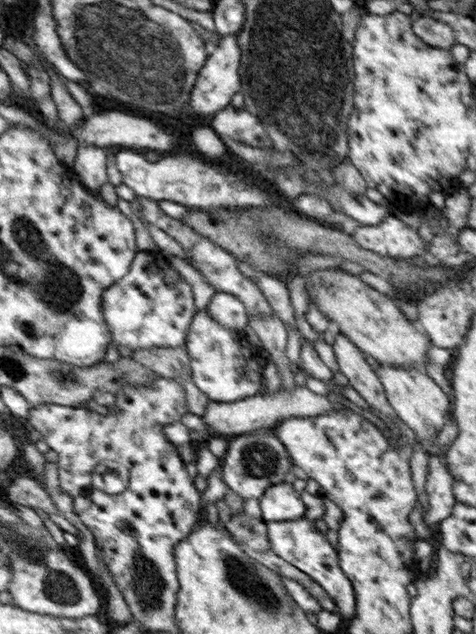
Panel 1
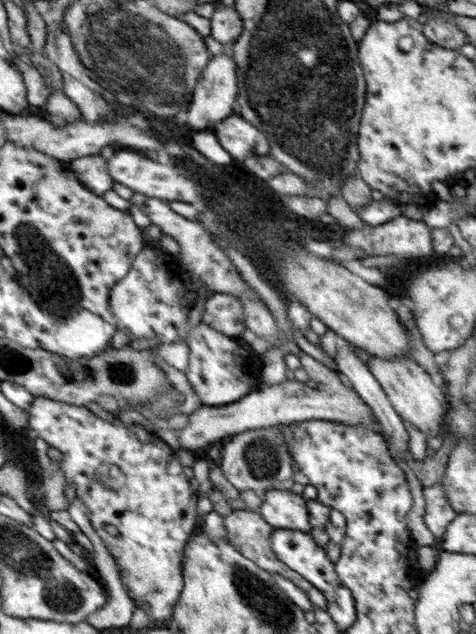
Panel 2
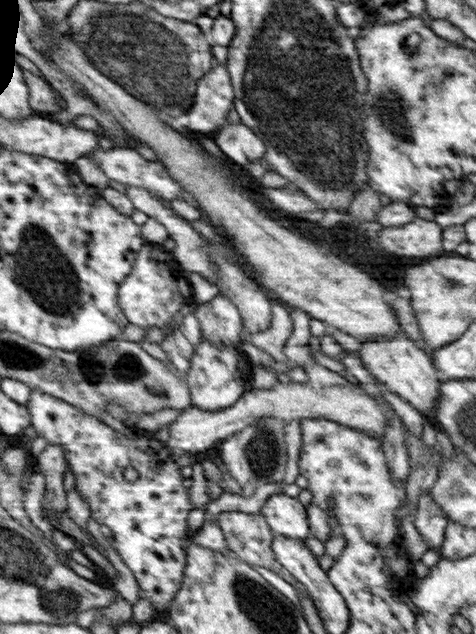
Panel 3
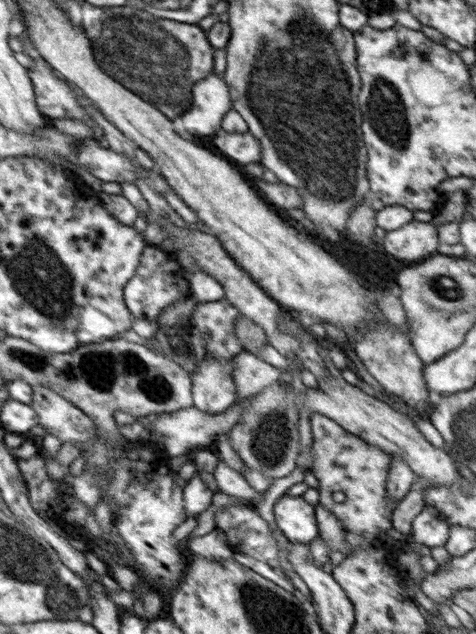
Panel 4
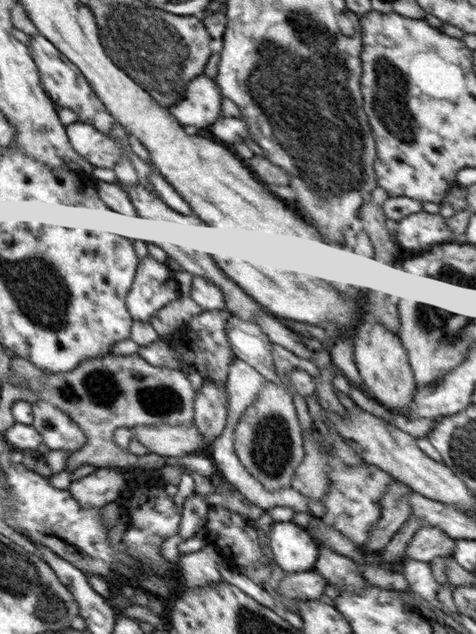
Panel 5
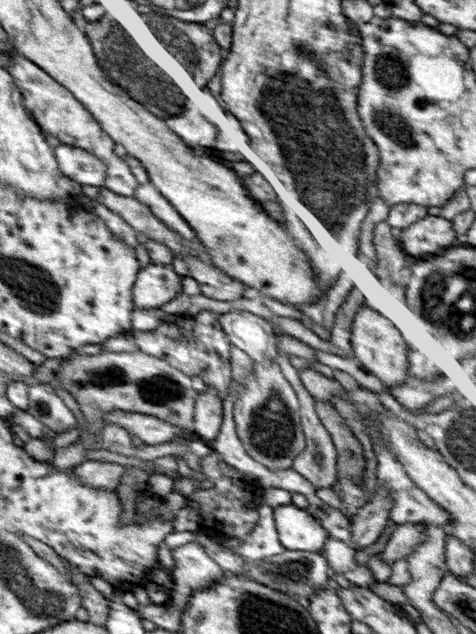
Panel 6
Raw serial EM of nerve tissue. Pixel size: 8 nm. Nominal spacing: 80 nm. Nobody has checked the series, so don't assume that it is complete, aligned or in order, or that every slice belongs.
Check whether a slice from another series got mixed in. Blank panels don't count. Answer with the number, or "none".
none

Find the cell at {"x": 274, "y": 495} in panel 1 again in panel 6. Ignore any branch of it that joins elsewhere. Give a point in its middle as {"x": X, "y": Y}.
{"x": 298, "y": 530}

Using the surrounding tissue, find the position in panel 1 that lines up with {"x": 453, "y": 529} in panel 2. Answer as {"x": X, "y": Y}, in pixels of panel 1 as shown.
{"x": 451, "y": 526}

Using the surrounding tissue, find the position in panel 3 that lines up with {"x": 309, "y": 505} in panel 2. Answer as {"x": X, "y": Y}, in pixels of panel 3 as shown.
{"x": 304, "y": 507}

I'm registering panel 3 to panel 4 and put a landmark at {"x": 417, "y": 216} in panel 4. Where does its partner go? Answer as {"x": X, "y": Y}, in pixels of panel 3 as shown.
{"x": 425, "y": 216}

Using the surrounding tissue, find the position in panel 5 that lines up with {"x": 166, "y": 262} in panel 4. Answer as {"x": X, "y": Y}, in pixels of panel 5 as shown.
{"x": 160, "y": 267}

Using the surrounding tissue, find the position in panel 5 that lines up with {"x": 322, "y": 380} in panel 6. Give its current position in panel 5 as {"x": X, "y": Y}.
{"x": 323, "y": 391}

